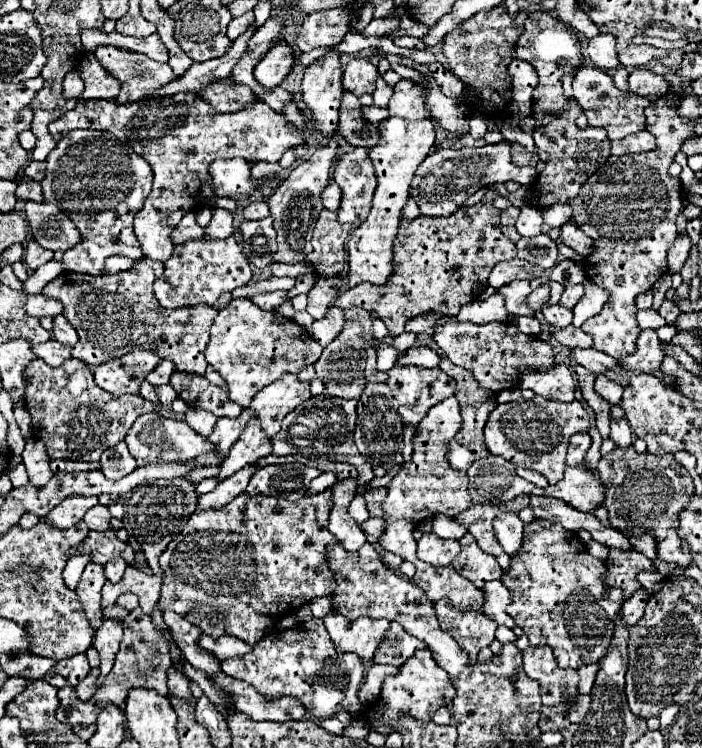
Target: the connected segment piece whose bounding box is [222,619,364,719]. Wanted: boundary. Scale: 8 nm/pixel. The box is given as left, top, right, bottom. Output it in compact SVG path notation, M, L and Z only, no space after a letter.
M310 619L308 623L300 623L298 629L286 629L286 633L266 635L248 655L224 661L222 671L254 685L264 697L278 699L282 695L290 695L300 699L318 719L334 717L338 711L346 711L350 715L358 715L362 711L362 703L358 699L360 681L364 677L362 661L358 661L354 653L336 653L322 619Z

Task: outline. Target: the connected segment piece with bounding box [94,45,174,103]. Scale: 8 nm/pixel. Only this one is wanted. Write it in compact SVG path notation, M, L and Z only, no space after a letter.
M100 45L94 57L118 77L122 83L118 103L134 103L146 97L146 93L160 89L174 79L174 73L168 65L156 63L142 53L130 53L112 45Z

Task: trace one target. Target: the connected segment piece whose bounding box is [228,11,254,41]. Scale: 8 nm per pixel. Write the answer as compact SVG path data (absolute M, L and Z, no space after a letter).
M252 11L246 13L246 15L242 15L242 17L238 17L238 19L232 19L230 25L228 25L228 37L230 37L232 41L238 39L252 23L254 23L254 13L252 13Z

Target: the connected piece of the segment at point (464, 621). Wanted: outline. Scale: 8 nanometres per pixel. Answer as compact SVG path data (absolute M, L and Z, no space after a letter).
M440 599L436 605L436 617L440 621L440 627L458 641L458 645L468 651L470 661L474 663L478 649L486 647L494 639L496 623L488 619L482 611L474 609L454 609L448 599Z

